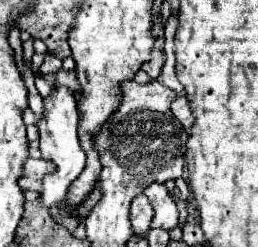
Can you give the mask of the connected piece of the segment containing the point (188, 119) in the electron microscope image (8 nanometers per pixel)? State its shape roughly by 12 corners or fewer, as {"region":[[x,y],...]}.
{"region":[[185,95],[173,101],[171,113],[185,129],[193,125]]}

